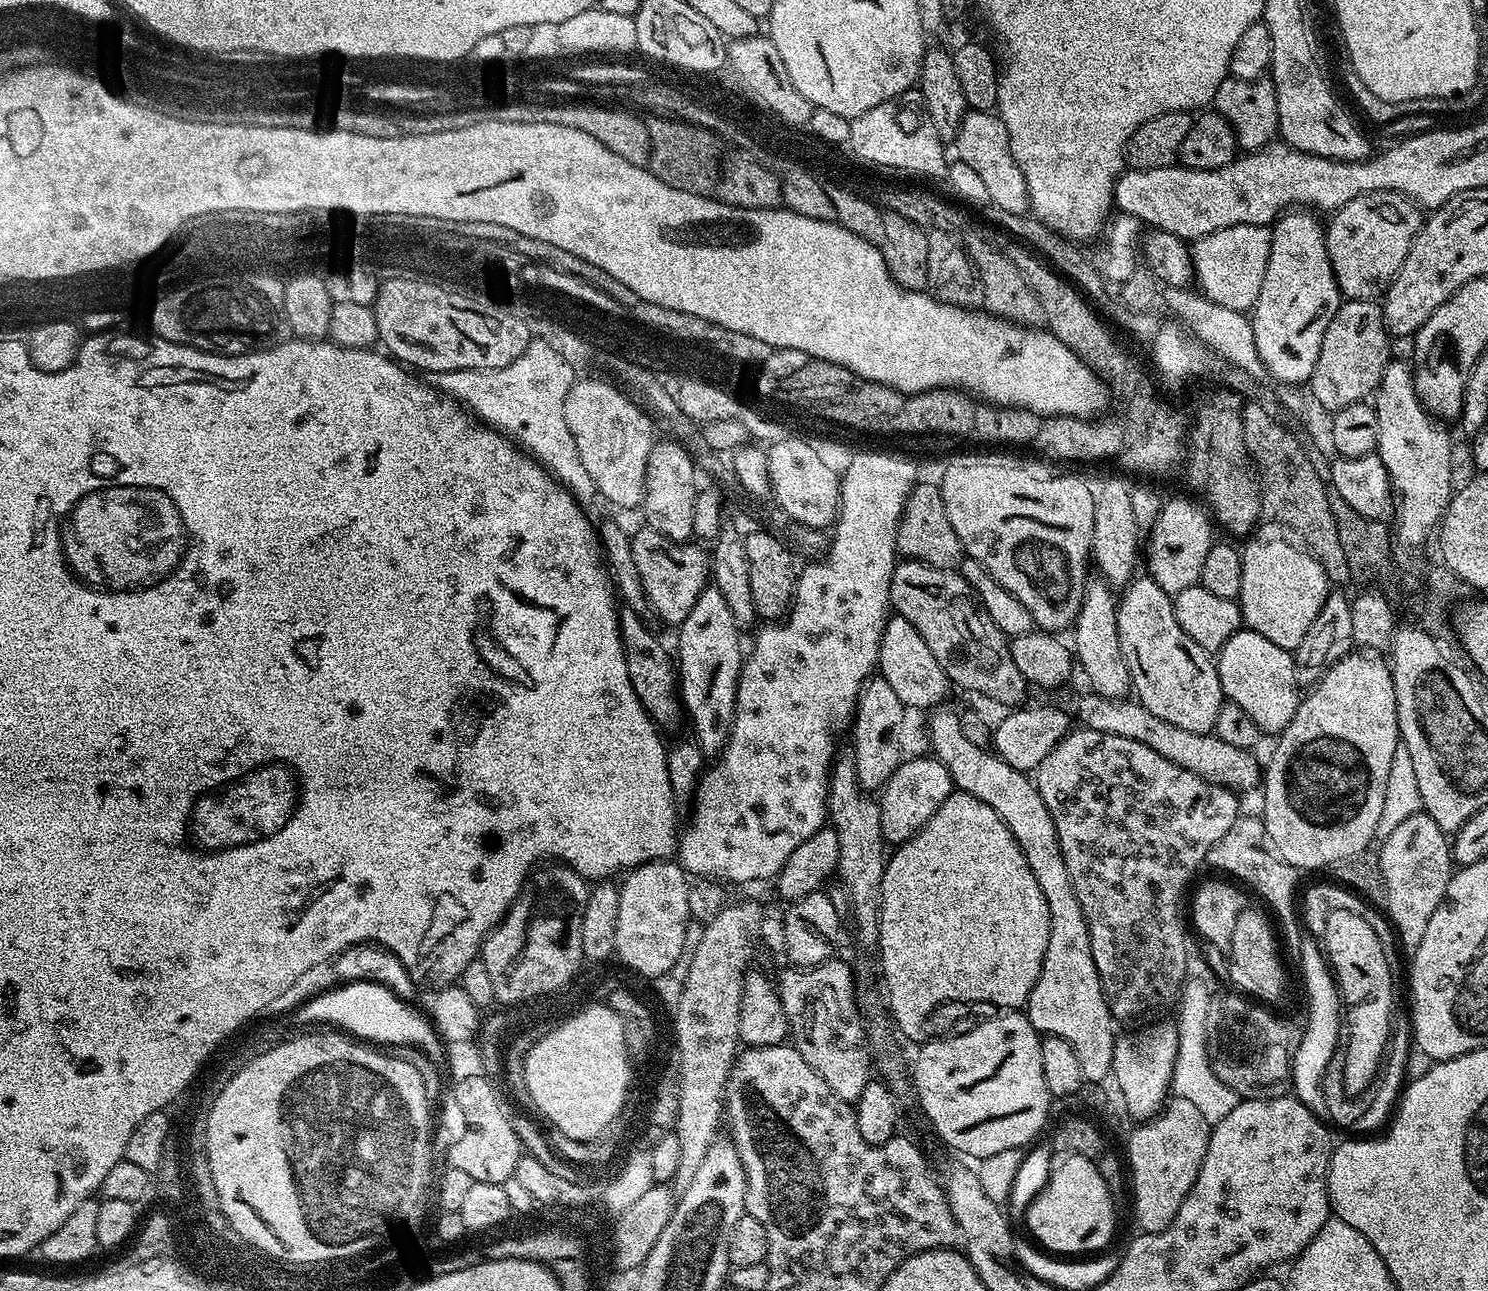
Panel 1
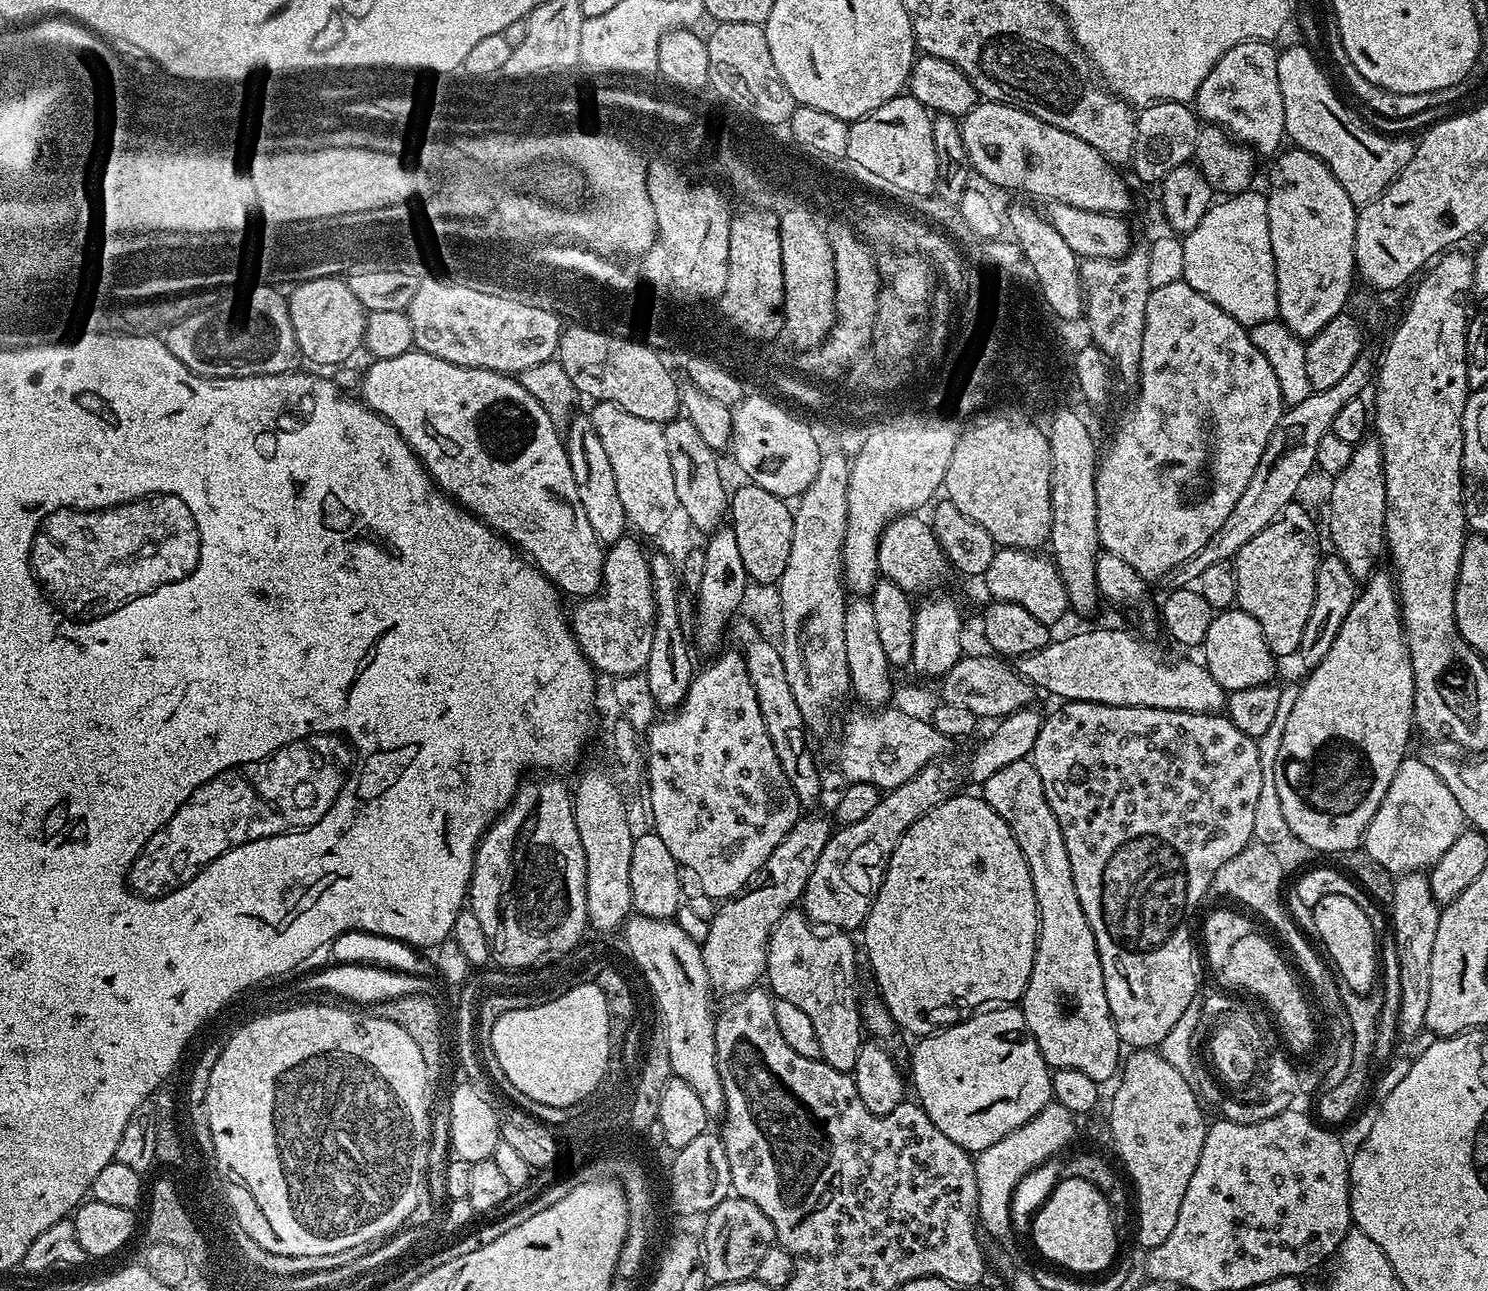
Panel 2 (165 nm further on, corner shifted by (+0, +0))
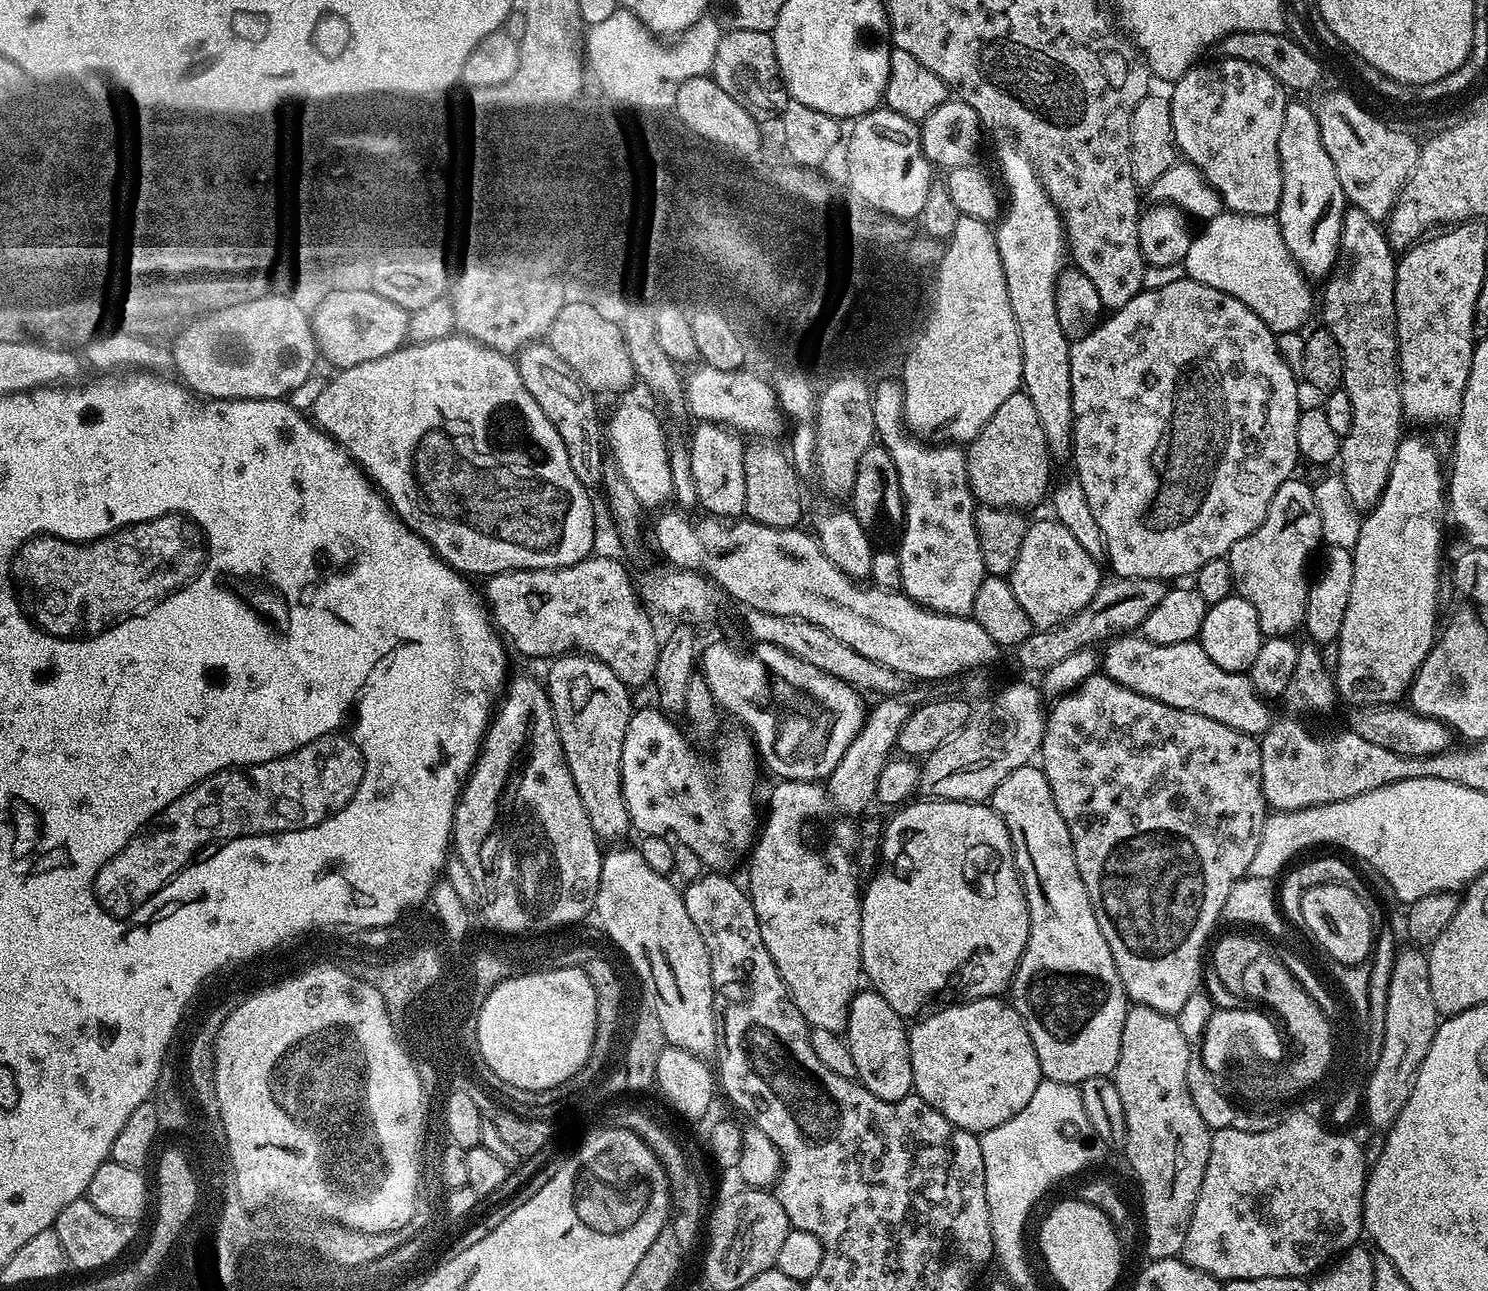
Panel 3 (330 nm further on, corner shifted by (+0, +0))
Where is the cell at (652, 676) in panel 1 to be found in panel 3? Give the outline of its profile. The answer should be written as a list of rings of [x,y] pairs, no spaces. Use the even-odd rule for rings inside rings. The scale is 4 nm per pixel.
[[[453,334],[425,344],[405,343],[398,350],[358,366],[350,366],[335,373],[333,380],[325,383],[322,395],[314,401],[310,419],[320,431],[331,436],[348,454],[348,459],[357,464],[364,475],[379,488],[389,508],[410,531],[418,534],[432,547],[440,559],[445,560],[453,570],[469,577],[497,576],[500,572],[517,572],[527,568],[568,568],[593,555],[592,543],[596,540],[596,516],[592,513],[589,489],[574,474],[570,466],[570,454],[558,438],[558,430],[542,414],[542,406],[534,402],[530,390],[526,390],[511,355],[495,352],[463,334]]]

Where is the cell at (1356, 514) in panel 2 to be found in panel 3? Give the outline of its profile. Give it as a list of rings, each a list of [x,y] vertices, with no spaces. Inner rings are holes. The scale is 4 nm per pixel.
[[[1351,206],[1345,207],[1336,265],[1322,284],[1324,287],[1322,324],[1342,350],[1344,363],[1342,391],[1350,398],[1350,410],[1354,414],[1354,422],[1350,422],[1350,434],[1346,434],[1340,441],[1338,474],[1344,479],[1350,502],[1361,514],[1366,514],[1378,502],[1390,478],[1394,454],[1402,439],[1400,427],[1405,427],[1406,424],[1400,397],[1400,355],[1396,345],[1396,299],[1394,298],[1396,262],[1397,257],[1394,255],[1392,245],[1388,243],[1385,229],[1362,210]]]

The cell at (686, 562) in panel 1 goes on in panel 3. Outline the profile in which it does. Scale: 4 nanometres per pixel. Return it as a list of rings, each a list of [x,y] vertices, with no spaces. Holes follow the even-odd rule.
[[[593,554],[568,568],[527,568],[517,572],[500,572],[497,576],[487,577],[485,584],[488,585],[482,588],[482,596],[493,628],[522,655],[555,658],[583,653],[593,656],[595,660],[610,666],[610,670],[614,670],[614,674],[618,674],[623,684],[632,690],[655,677],[661,641],[656,640],[653,617],[640,603],[633,577],[632,580],[628,577],[627,570],[618,561]]]

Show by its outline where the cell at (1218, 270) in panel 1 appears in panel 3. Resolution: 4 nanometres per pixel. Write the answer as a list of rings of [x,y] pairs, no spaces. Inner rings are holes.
[[[1227,210],[1207,221],[1195,233],[1182,268],[1187,279],[1214,286],[1238,302],[1246,302],[1274,333],[1300,332],[1312,316],[1312,288],[1298,262],[1286,250],[1280,223],[1270,216],[1247,216]]]

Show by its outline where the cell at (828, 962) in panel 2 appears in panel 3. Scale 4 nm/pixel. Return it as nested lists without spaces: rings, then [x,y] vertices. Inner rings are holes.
[[[781,779],[768,796],[768,817],[763,817],[747,857],[746,891],[752,899],[754,914],[758,914],[758,930],[762,930],[762,942],[766,942],[770,958],[774,958],[774,966],[778,966],[794,1006],[798,1006],[802,1018],[812,1028],[837,1034],[847,1029],[848,1011],[862,984],[862,884],[856,881],[856,860],[852,857],[856,852],[856,828],[851,823],[855,824],[834,807],[823,783]]]

